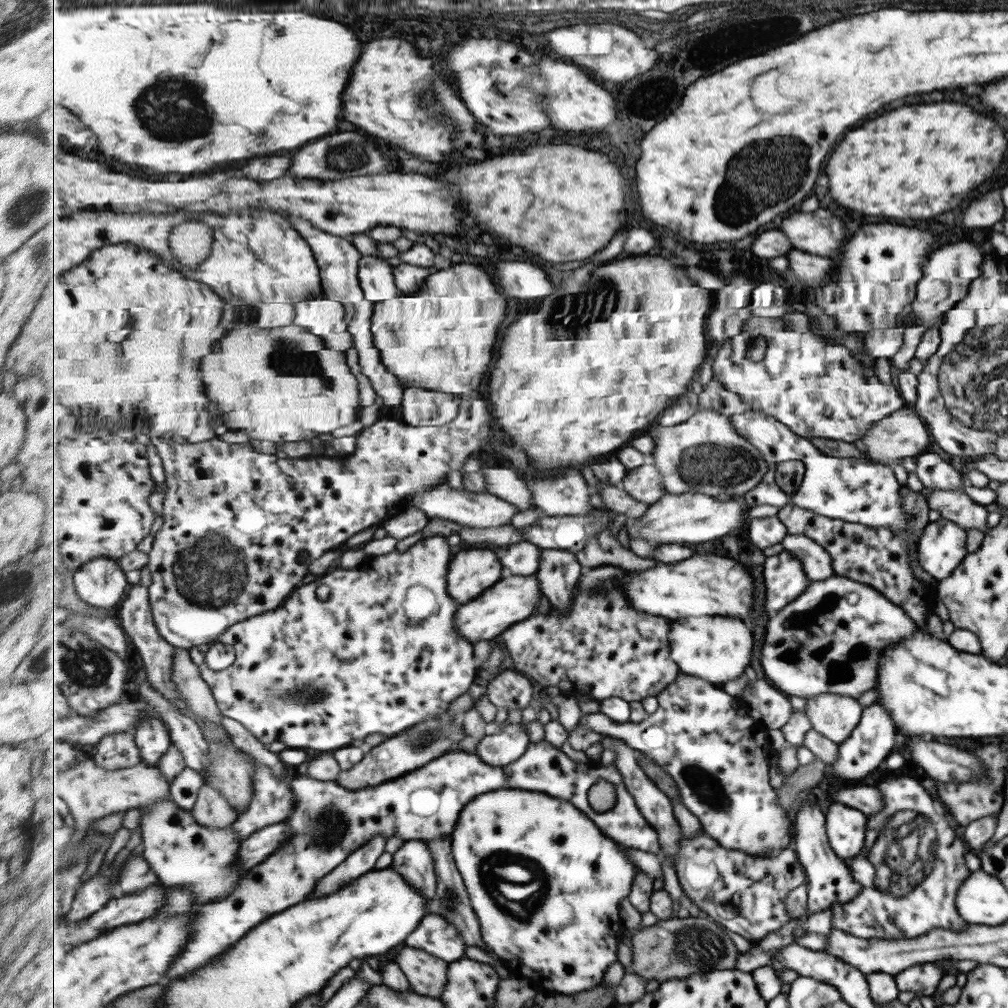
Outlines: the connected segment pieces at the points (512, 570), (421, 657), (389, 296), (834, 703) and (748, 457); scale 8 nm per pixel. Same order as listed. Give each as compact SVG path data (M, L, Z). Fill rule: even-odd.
M529 541L512 544L503 554L503 567L507 574L535 574L541 566L541 547Z
M438 535L421 539L402 553L395 549L386 555L368 556L354 569L335 569L318 578L311 578L306 583L307 586L305 584L299 586L299 590L295 590L295 594L291 594L291 598L279 610L275 610L271 614L263 614L259 618L251 618L239 626L233 626L231 630L227 630L227 634L221 634L223 638L219 636L217 642L211 641L201 646L195 646L190 649L191 658L199 667L201 676L213 690L221 714L241 722L242 726L245 726L256 738L259 738L260 742L267 746L271 742L282 741L288 748L307 749L310 752L311 750L335 752L335 750L351 746L353 740L364 740L371 734L383 734L386 738L399 737L399 734L405 733L411 727L417 727L420 723L449 712L452 702L468 692L478 676L479 667L473 658L473 643L467 637L463 637L455 625L457 610L461 604L451 597L447 586L447 574L449 574L453 558L453 550L447 544L447 537ZM319 586L329 588L326 600L321 600L321 596L317 592ZM221 642L234 647L235 661L226 669L211 670L205 664L207 650L216 648L221 645Z
M365 256L360 261L359 281L365 297L374 304L392 300L403 292L397 287L394 267L380 256Z
M825 692L806 699L804 711L814 735L822 734L838 746L859 723L862 705L849 696Z
M700 408L687 422L677 426L659 426L655 437L655 452L650 457L653 465L661 469L663 483L667 493L683 494L686 492L703 493L726 501L731 497L743 497L753 490L769 472L769 463L753 443L749 442L735 425L731 424L730 416Z

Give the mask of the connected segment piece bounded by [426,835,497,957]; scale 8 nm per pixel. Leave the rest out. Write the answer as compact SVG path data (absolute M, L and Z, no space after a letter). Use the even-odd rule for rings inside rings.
M437 837L435 839L426 840L430 847L431 853L434 856L434 862L436 866L436 873L438 874L437 882L437 896L433 898L433 904L429 907L431 914L445 916L447 920L451 920L451 924L455 924L457 929L461 931L463 939L467 941L467 946L481 947L485 951L489 951L489 954L495 955L495 950L491 950L487 946L487 942L483 940L483 934L481 934L481 922L477 920L478 916L476 910L471 906L471 899L466 884L464 883L463 875L457 868L455 858L452 854L452 841L449 837Z

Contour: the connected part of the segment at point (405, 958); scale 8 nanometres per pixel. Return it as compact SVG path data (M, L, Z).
M405 948L397 962L409 977L413 992L433 999L444 994L449 982L450 963L417 948Z

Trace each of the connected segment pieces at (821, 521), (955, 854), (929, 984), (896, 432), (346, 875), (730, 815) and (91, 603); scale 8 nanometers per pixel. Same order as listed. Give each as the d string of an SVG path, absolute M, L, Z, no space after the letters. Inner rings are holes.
M793 504L779 509L777 516L787 525L789 534L807 535L829 553L835 577L849 578L874 588L891 604L899 606L915 626L924 627L929 612L935 608L937 590L932 583L913 575L911 565L907 566L909 549L903 533L891 534L889 527L872 527L825 518Z
M897 773L891 776L893 776L893 780L883 780L882 778L875 785L876 790L879 788L879 792L881 792L881 796L883 796L885 808L883 808L881 812L869 816L869 820L867 820L867 824L865 824L867 828L865 830L865 836L863 836L864 846L862 847L862 852L857 857L845 860L847 867L849 867L849 873L851 873L851 877L853 877L853 881L859 883L859 892L852 898L849 898L849 902L837 902L837 904L831 904L831 906L829 906L828 909L831 911L831 928L841 930L859 938L879 938L885 940L913 938L935 927L961 931L965 925L969 924L957 914L957 908L955 908L955 893L957 893L957 889L961 886L961 882L971 874L964 864L963 854L966 853L966 851L965 846L962 844L962 838L961 836L955 835L955 832L947 825L947 821L943 815L939 815L933 810L933 800L931 800L931 796L927 796L927 792L919 786L917 780L905 778L905 776L897 776Z
M935 960L931 963L909 966L895 974L893 980L898 992L910 991L915 994L916 991L921 991L923 996L930 997L935 994L940 978L947 973L957 976L959 971L951 967L951 960ZM945 961L948 961L949 966L944 966Z
M902 407L889 416L877 420L856 444L870 462L893 466L899 464L901 458L916 457L926 452L927 444L929 444L929 433L923 421L912 408Z
M377 835L364 846L361 846L354 854L349 856L347 862L343 862L338 866L339 870L333 870L335 874L329 874L327 878L323 878L323 882L319 882L315 891L310 895L311 898L323 898L329 896L333 892L341 888L345 888L351 880L371 872L379 860L381 854L386 852L386 844L389 838L383 835Z
M683 672L656 698L658 710L638 724L630 721L616 724L601 712L583 715L581 723L598 734L625 740L630 748L657 761L676 781L685 806L699 818L704 831L724 848L761 857L765 853L794 848L794 811L781 806L777 792L770 784L773 767L769 765L769 759L775 751L769 747L769 740L763 737L763 730L749 716L745 701L731 696L719 684Z
M95 558L68 576L70 596L90 608L117 607L129 588L119 562L111 558Z

